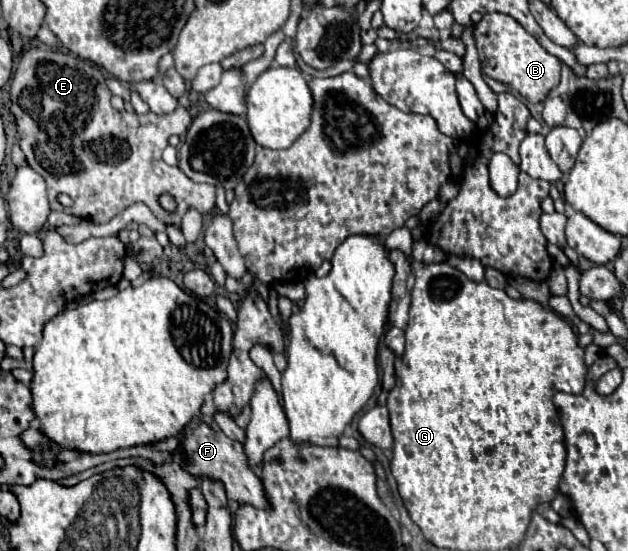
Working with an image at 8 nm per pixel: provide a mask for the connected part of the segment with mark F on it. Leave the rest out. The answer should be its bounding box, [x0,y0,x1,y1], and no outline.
[183,422,269,510]

